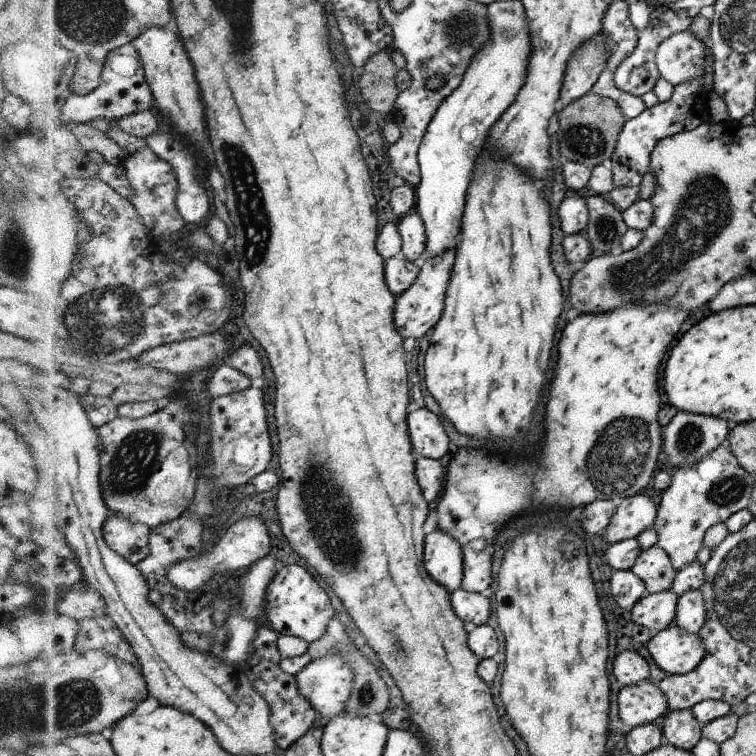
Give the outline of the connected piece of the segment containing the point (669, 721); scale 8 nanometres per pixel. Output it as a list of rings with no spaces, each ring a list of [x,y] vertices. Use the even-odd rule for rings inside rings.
[[[692,709],[673,710],[666,713],[659,722],[664,742],[691,751],[703,736]]]

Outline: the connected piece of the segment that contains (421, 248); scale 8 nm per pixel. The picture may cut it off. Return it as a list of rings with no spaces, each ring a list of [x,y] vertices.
[[[406,213],[397,227],[401,236],[401,252],[410,261],[417,261],[424,256],[428,244],[428,236],[425,223],[421,215]]]

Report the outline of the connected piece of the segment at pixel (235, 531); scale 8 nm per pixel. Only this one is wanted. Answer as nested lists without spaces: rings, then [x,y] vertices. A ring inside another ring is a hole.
[[[258,516],[244,517],[229,527],[226,535],[211,553],[203,554],[199,559],[180,561],[170,569],[169,576],[172,582],[182,590],[195,591],[204,587],[206,583],[210,583],[214,574],[218,574],[218,572],[228,572],[228,570],[236,572],[242,568],[249,569],[260,559],[268,557],[272,548],[274,548],[274,538],[270,534],[266,520],[258,518]]]

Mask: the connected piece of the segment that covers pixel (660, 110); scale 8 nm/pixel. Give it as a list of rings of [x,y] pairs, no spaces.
[[[702,79],[682,83],[674,87],[670,100],[646,107],[641,115],[630,119],[618,136],[616,150],[611,159],[613,185],[618,188],[638,187],[643,176],[651,168],[652,149],[663,138],[694,130],[700,124],[710,121],[708,111],[709,87],[702,84]]]

